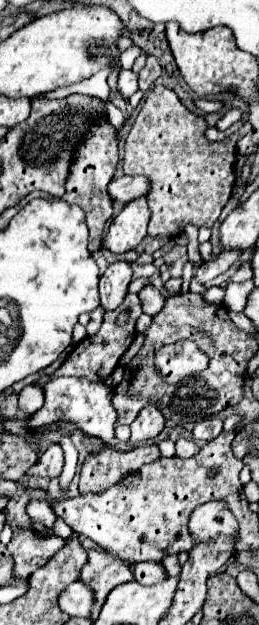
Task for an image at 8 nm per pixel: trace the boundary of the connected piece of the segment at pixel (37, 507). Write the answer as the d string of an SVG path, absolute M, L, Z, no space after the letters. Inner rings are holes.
M30 502L26 508L28 516L32 520L40 520L40 524L44 524L48 528L48 534L54 534L54 522L56 522L56 514L52 512L52 508L44 502Z

